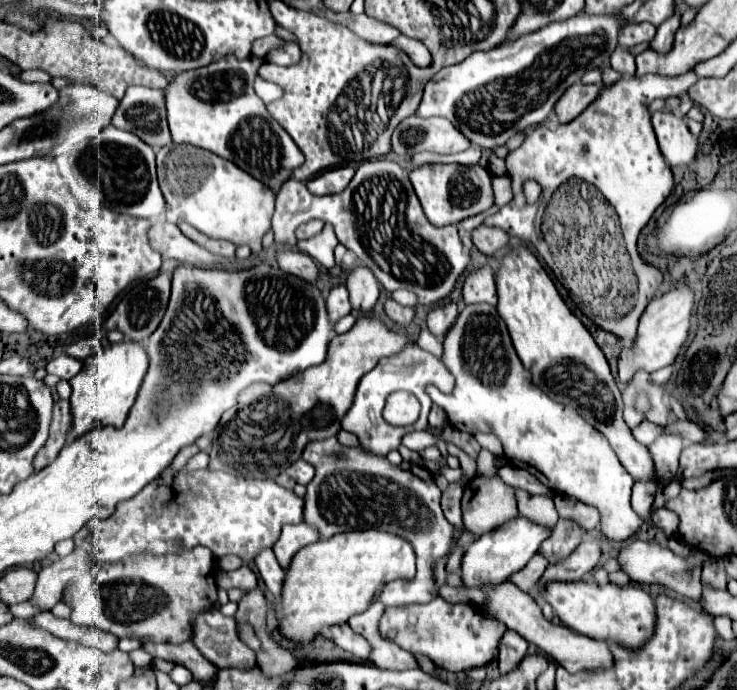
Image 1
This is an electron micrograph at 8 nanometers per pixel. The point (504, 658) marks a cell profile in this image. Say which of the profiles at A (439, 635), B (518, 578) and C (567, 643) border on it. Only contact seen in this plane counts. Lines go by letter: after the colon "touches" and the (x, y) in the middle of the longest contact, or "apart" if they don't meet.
A: touches (501, 636)
B: apart
C: touches (520, 636)

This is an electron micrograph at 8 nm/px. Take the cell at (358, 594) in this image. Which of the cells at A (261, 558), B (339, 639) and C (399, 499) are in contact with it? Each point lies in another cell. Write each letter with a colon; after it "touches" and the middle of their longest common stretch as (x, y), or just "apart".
A: touches (282, 586)
B: touches (337, 624)
C: touches (392, 534)

